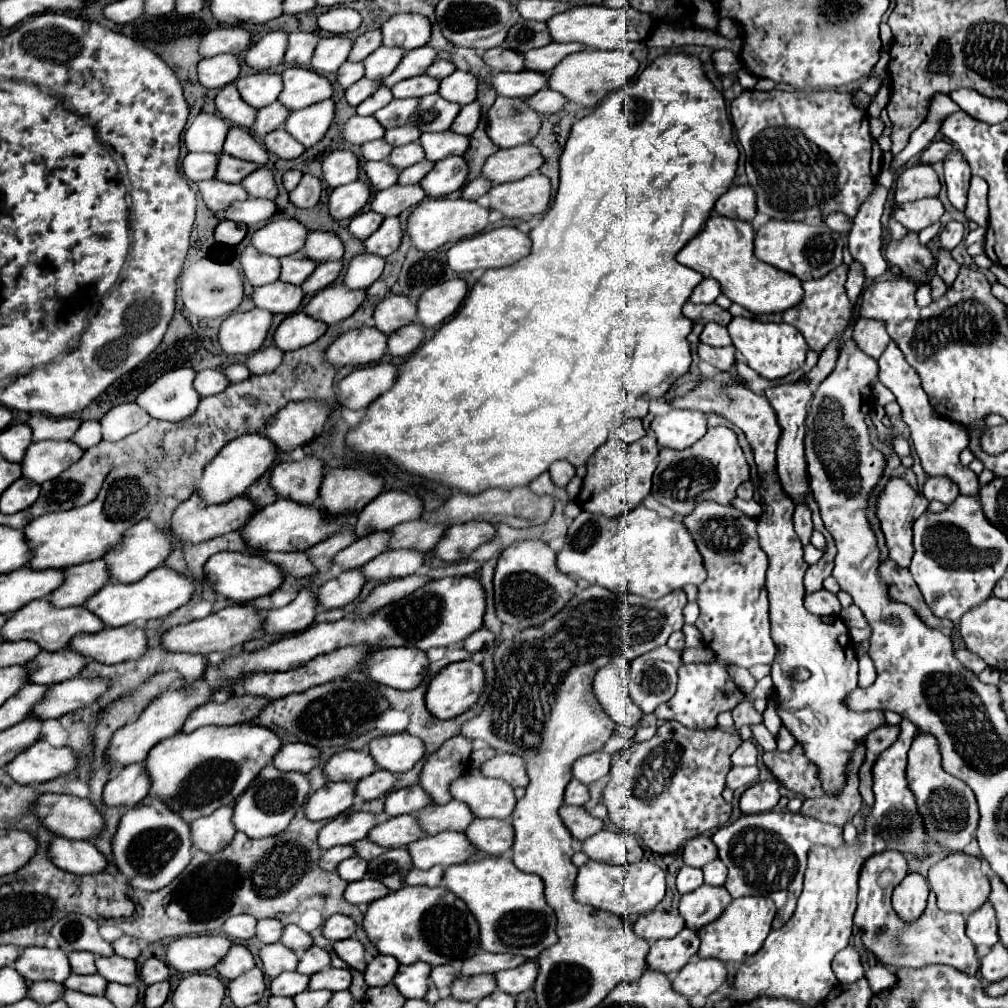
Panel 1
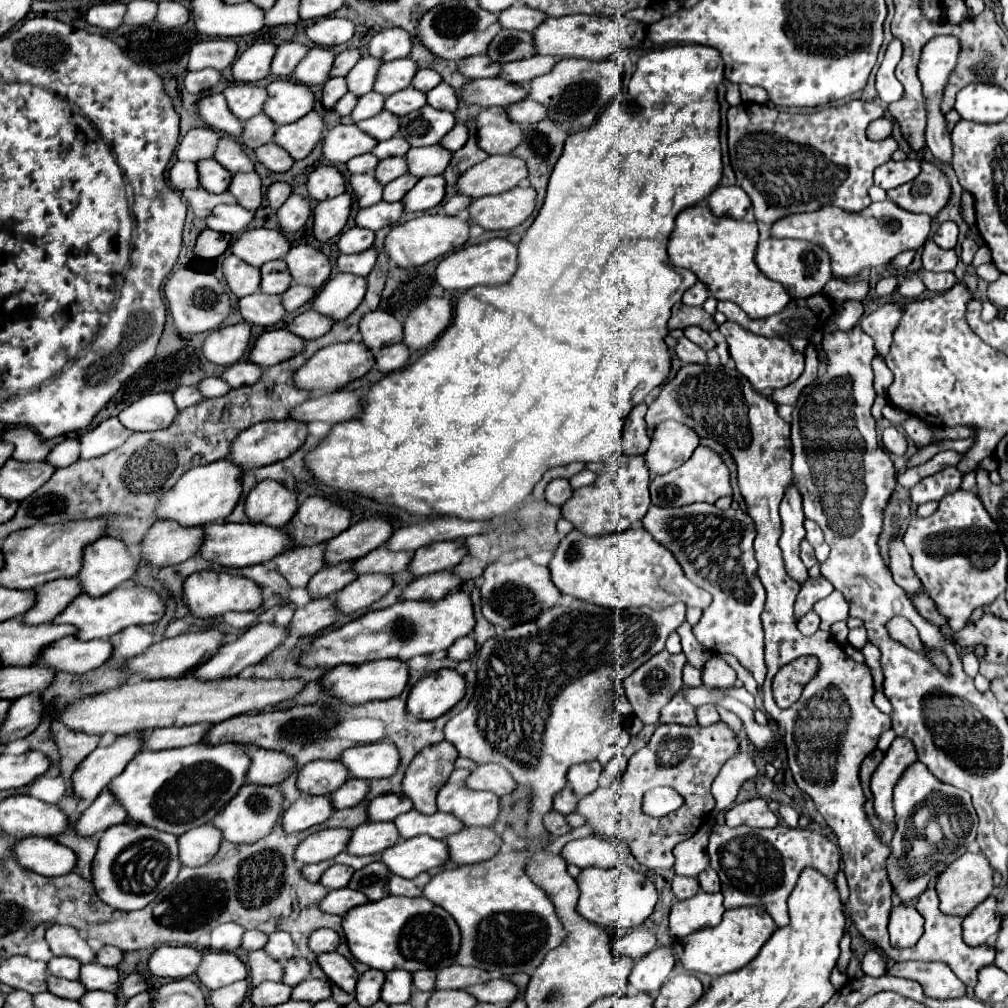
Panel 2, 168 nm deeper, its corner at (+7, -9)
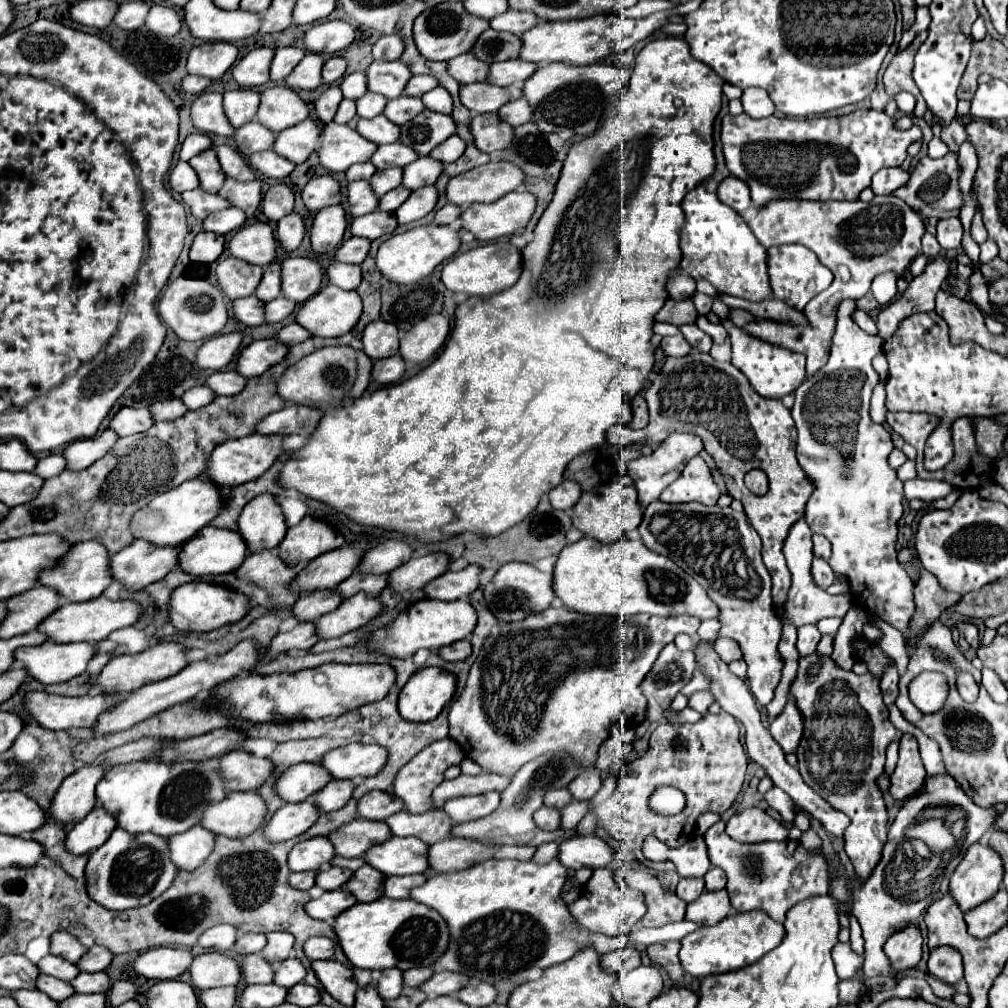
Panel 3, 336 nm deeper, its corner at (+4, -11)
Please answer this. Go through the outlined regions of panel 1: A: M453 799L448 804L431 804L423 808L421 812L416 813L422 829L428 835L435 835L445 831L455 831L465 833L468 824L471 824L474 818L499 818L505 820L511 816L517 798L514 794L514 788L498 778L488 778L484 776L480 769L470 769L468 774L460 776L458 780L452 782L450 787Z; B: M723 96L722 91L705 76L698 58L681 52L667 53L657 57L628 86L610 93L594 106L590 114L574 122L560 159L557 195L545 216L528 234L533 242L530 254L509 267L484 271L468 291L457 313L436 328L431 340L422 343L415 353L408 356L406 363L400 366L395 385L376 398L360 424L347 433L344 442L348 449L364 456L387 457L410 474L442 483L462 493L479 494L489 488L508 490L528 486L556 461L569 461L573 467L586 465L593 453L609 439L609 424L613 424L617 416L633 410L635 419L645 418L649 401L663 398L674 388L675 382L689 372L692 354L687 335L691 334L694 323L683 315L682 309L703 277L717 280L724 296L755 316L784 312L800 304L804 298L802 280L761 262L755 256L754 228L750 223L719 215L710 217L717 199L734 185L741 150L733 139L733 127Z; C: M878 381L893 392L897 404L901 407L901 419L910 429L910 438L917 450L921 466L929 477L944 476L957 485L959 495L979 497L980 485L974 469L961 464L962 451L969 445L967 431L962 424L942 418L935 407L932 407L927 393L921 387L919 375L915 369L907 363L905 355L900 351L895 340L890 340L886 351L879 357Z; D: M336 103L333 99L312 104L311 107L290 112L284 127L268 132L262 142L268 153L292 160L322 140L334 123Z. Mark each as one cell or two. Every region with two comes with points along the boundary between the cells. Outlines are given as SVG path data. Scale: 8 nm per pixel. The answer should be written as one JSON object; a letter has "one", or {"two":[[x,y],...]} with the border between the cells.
{"A":{"two":[[453,799],[461,800],[476,816]]},"B":{"two":[[710,217],[676,255],[680,263],[704,276]]},"C":"one","D":{"two":[[283,127],[295,138],[306,148]]}}

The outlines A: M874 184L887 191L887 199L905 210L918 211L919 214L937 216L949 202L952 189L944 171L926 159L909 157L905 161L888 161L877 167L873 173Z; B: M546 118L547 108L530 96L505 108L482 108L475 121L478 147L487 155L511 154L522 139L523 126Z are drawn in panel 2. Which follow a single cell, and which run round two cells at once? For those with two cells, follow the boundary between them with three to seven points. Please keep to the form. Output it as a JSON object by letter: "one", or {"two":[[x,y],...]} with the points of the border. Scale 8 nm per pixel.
{"A":{"two":[[920,158],[920,169],[916,176],[903,184],[890,188],[887,192]]},"B":{"two":[[505,108],[505,114],[511,120],[523,125]]}}

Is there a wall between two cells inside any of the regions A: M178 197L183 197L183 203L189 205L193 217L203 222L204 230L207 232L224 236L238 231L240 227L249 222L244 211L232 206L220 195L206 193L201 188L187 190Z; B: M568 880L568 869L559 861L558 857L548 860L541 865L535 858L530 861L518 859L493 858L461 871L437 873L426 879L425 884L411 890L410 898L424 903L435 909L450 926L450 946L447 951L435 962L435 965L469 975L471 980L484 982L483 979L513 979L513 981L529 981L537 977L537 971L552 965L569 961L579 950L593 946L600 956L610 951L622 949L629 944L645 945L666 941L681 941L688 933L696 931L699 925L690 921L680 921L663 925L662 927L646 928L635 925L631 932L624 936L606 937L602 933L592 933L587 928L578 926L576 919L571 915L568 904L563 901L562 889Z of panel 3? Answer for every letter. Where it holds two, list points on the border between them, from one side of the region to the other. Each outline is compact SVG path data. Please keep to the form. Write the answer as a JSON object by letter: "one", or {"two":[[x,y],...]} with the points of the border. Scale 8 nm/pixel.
{"A":{"two":[[232,206],[212,211],[203,221]]},"B":"one"}

